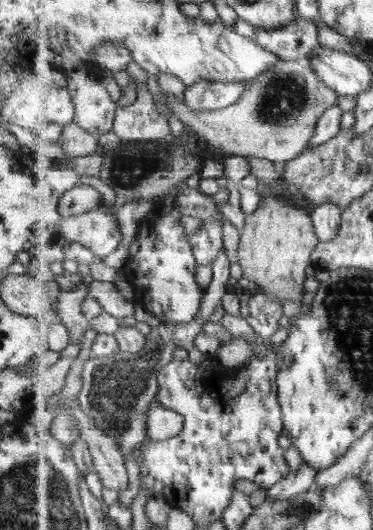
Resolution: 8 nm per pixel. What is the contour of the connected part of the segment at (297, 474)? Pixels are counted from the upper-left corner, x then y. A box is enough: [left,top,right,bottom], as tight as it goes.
[267,463,318,500]

